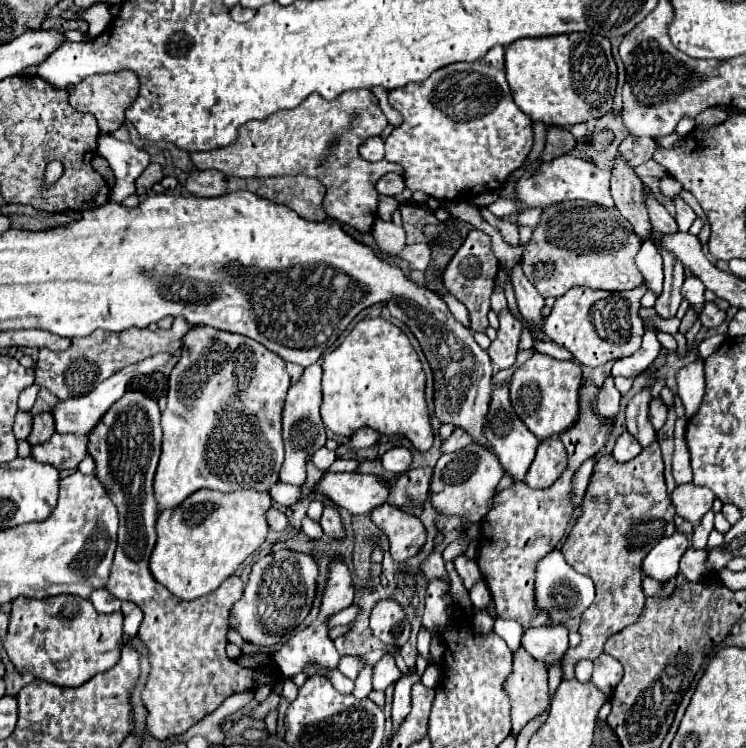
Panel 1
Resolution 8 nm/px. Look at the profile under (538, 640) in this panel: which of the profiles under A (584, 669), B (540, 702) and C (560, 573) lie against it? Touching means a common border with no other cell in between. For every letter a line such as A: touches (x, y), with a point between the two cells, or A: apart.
A: apart
B: touches (533, 658)
C: touches (558, 623)

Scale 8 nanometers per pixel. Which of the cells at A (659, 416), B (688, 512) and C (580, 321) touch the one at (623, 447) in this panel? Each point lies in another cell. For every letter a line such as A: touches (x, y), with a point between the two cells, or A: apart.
A: apart
B: apart
C: apart

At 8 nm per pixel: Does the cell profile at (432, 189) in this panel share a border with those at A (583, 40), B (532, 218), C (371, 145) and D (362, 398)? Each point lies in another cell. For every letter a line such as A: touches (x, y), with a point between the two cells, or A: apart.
A: touches (510, 89)
B: apart
C: touches (384, 149)
D: apart

